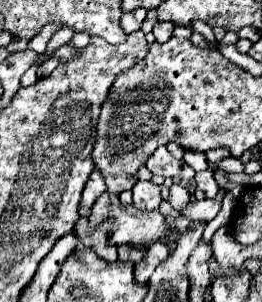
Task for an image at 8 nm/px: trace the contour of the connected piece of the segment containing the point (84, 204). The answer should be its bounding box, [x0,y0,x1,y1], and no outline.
[80,170,106,216]

